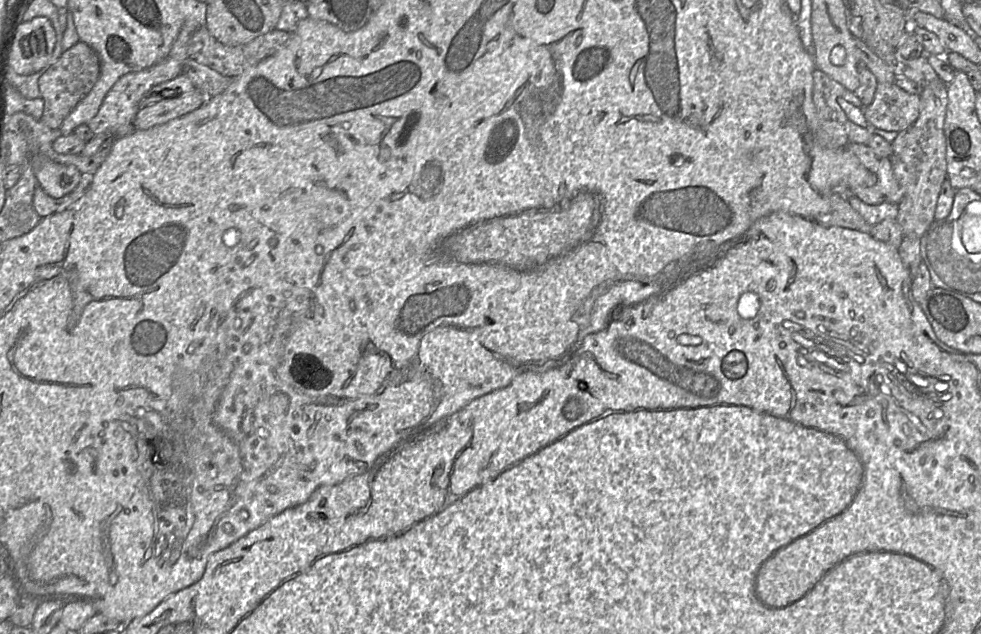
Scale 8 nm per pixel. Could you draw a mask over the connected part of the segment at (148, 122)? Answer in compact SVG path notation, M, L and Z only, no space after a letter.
M198 89L173 98L166 98L152 105L139 108L133 120L136 130L148 130L182 117L202 106L207 97Z

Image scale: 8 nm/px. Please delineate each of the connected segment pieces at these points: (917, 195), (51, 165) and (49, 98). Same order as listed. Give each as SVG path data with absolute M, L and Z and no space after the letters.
M940 78L924 86L920 94L920 114L916 122L905 133L905 145L900 153L892 155L895 178L903 190L903 197L898 204L897 222L904 236L920 238L935 220L935 211L943 183L947 179L946 138L944 122L948 105L948 90Z
M33 156L38 185L52 198L62 198L79 184L82 173L73 165L64 165L46 156Z
M78 41L64 51L38 80L39 91L44 101L43 114L40 120L50 129L58 129L73 108L90 92L99 74L99 55L86 43Z

